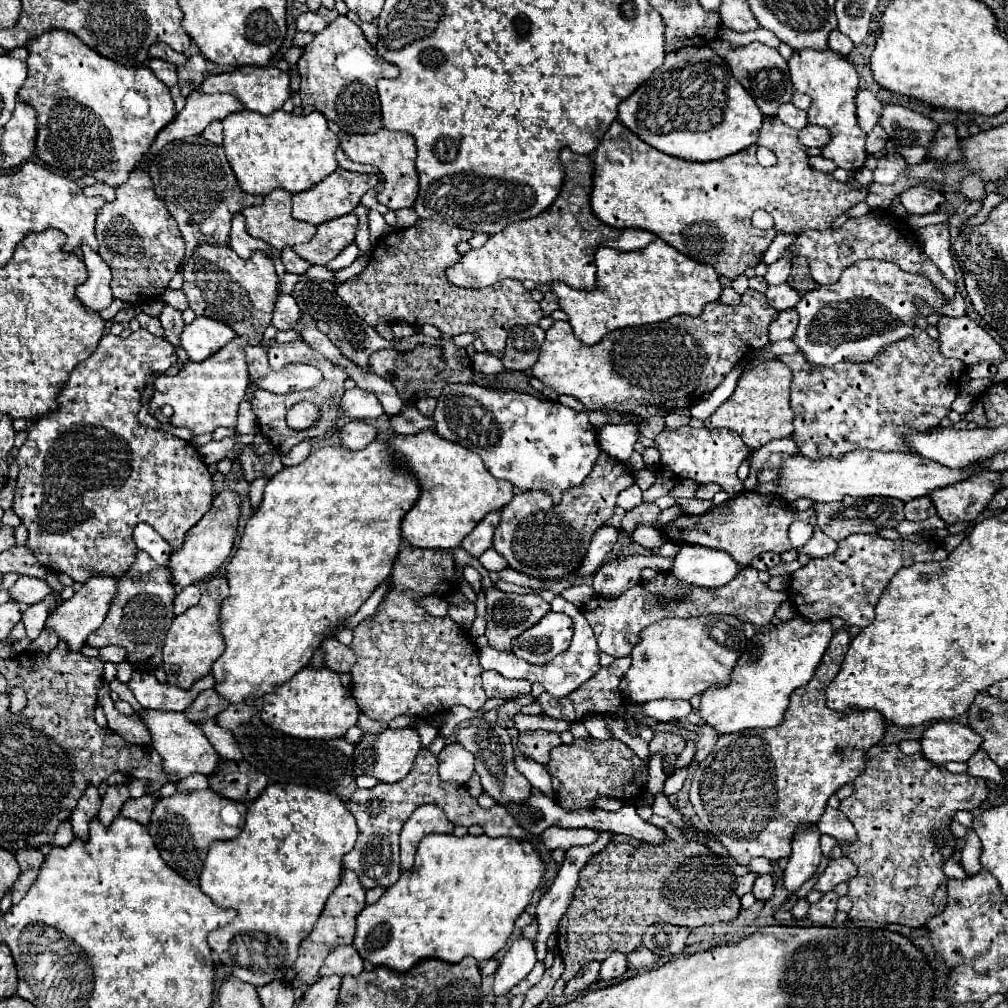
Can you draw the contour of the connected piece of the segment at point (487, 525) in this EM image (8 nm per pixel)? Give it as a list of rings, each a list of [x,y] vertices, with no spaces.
[[[501,510],[489,512],[477,526],[475,530],[463,540],[463,548],[473,554],[475,558],[479,558],[487,548],[491,548],[491,538],[493,538],[493,530],[495,526],[501,522]]]

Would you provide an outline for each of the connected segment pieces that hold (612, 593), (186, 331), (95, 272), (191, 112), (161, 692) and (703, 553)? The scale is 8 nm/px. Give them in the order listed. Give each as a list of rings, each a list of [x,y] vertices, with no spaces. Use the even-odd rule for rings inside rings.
[[[641,554],[617,556],[593,574],[593,590],[599,596],[615,598],[619,594],[625,594],[629,588],[633,588],[635,584],[641,582],[643,568],[667,572],[667,566],[671,566],[671,558],[661,558],[655,554],[651,554],[651,556],[641,556]]]
[[[195,318],[181,332],[181,346],[185,348],[191,362],[201,362],[223,348],[229,340],[235,338],[235,332],[213,318]]]
[[[83,244],[81,250],[83,250],[83,262],[87,266],[89,278],[87,278],[85,284],[77,286],[75,294],[87,310],[101,312],[103,308],[107,308],[113,302],[113,294],[111,294],[111,286],[109,286],[111,268],[87,244]]]
[[[191,92],[187,96],[187,104],[181,112],[175,114],[175,118],[157,134],[157,138],[153,140],[149,152],[145,154],[145,162],[141,166],[145,166],[167,142],[173,140],[181,140],[185,136],[191,134],[201,134],[205,130],[205,126],[211,120],[223,120],[227,114],[241,110],[243,106],[239,104],[237,98],[233,98],[231,94],[199,94],[199,92]]]
[[[133,672],[129,688],[141,706],[147,706],[151,710],[183,712],[195,700],[195,694],[205,688],[213,688],[213,684],[215,678],[207,674],[191,690],[181,690],[171,684],[161,684],[151,672]]]
[[[687,544],[673,558],[673,566],[669,568],[669,574],[693,586],[719,588],[725,586],[731,578],[735,578],[737,570],[741,568],[743,566],[739,566],[725,552]]]

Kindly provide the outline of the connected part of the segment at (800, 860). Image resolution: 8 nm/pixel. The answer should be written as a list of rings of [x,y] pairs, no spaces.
[[[803,824],[797,828],[793,844],[791,844],[791,858],[787,860],[785,868],[785,888],[795,892],[805,880],[809,880],[821,862],[821,846],[819,846],[821,832],[817,824]]]

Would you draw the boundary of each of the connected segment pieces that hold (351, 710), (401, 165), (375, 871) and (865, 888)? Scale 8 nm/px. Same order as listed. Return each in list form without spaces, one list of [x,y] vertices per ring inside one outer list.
[[[301,668],[291,680],[265,694],[259,708],[261,720],[293,738],[341,738],[351,726],[357,724],[359,706],[351,692],[341,684],[337,672],[329,668]]]
[[[385,128],[377,130],[375,134],[365,134],[365,136],[343,134],[341,148],[353,162],[367,162],[381,170],[381,174],[385,176],[385,184],[383,184],[383,190],[377,194],[379,204],[385,204],[389,210],[413,206],[417,198],[417,190],[419,190],[419,180],[417,180],[417,170],[415,170],[415,156],[417,156],[415,140],[411,134],[389,132]]]
[[[423,748],[417,754],[411,772],[403,780],[395,784],[377,784],[371,790],[357,788],[349,800],[349,810],[355,816],[359,826],[359,838],[355,842],[355,848],[343,856],[343,868],[353,870],[363,888],[375,888],[375,886],[389,888],[399,880],[401,876],[399,832],[405,820],[411,816],[411,812],[421,804],[439,806],[455,826],[469,828],[471,824],[479,824],[493,838],[513,836],[513,838],[525,838],[535,842],[533,836],[527,836],[523,834],[523,830],[519,830],[519,824],[511,818],[511,814],[507,814],[503,806],[493,806],[485,810],[477,804],[477,798],[473,798],[465,786],[455,782],[443,782],[437,774],[437,758],[427,748]]]
[[[897,744],[871,746],[865,754],[865,770],[853,780],[853,786],[853,794],[841,800],[839,806],[857,830],[857,840],[851,846],[843,844],[845,856],[857,866],[857,876],[847,882],[847,896],[853,902],[849,918],[919,928],[947,904],[947,876],[943,874],[943,864],[953,854],[955,846],[955,836],[949,832],[953,814],[977,808],[987,798],[989,790],[983,778],[953,774],[943,766],[927,762],[921,754],[907,756]]]

